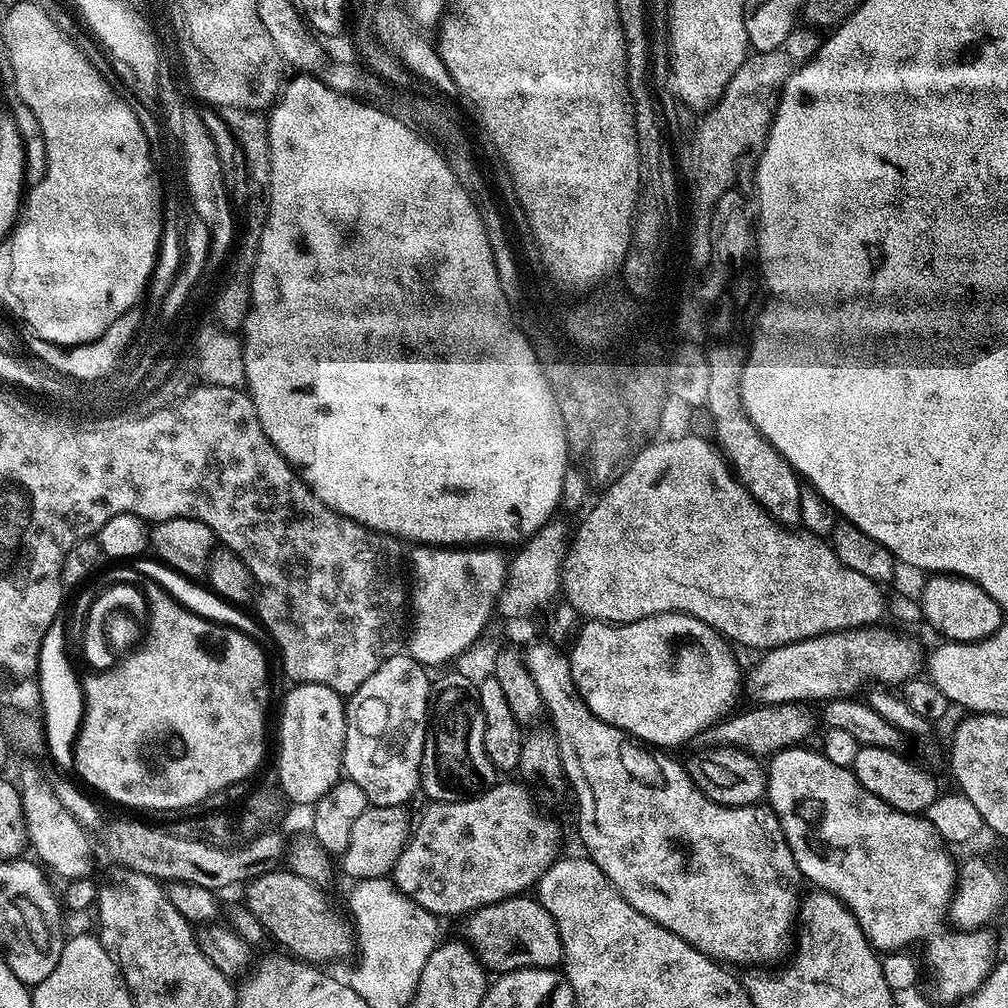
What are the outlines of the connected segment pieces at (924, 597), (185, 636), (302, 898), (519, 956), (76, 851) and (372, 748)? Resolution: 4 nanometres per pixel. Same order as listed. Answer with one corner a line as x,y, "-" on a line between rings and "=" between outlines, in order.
932,574
927,577
924,584
924,593
918,596
918,601
923,612
923,619
936,632
941,632
943,639
948,642
971,644
974,640
985,640
990,634
994,634
1005,623
1006,613
1000,609
998,602
982,590
972,580
966,580
963,576
949,576
947,574
=
144,580
142,584
142,591
144,599
147,601
147,623
146,623
146,635
143,637
142,643
135,650
127,653
120,660
119,663
113,665
112,668
108,668
104,671
93,671
90,676
83,677
83,695
84,695
84,712
83,716
96,716
96,712
128,712
128,724
88,724
82,720
80,723
80,731
75,738
75,765
74,772
77,772
86,783
87,787
91,789
93,793
101,792
104,796
109,796
116,804
125,804
128,808
188,808
191,804
200,804
207,796
212,796
215,792
220,792
223,788
228,788
231,784
236,784
239,780
244,780
260,763
264,760
264,691
268,688
268,664
264,661
264,652
257,641
252,640
246,633
239,632
237,628
230,628
226,624
218,624
215,620
207,620
202,618
198,614
194,614
189,608
182,607
174,597
172,597
166,589
162,587
158,582
153,580
=
273,870
257,876
255,880
247,881
246,889
248,893
242,897
243,903
258,918
258,922
263,926
265,933
272,936
281,944
281,949
287,950
293,957
305,962
324,962
336,952
336,943
340,940
340,935
344,932
344,924
332,913
328,906
328,900
323,896
321,889
317,885
300,878
298,874
289,870
=
528,894
511,896
497,904
479,908
471,917
471,943
478,951
484,966
493,973
503,974
519,968
556,968
564,959
562,938
558,934
558,926
554,922
554,918
540,905
539,899
532,897
531,900
530,897
531,895
=
30,760
21,761
17,785
20,789
20,801
22,802
23,818
27,826
27,836
30,848
33,848
36,857
50,872
51,870
62,876
64,880
85,879
91,875
92,868
92,846
89,833
74,818
58,798
55,787
52,782
48,782
45,776
33,766
34,762
=
407,654
391,656
358,690
347,697
344,709
346,734
344,735
344,763
342,772
347,779
362,786
372,806
404,806
420,788
420,767
424,743
428,733
428,709
430,707
429,669

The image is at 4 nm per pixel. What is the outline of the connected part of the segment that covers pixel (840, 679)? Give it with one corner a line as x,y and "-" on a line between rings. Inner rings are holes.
869,626
867,628
849,628
846,632
827,632
825,636
815,636
809,640
799,640
786,646
769,648
764,656
752,669
747,669
742,680
742,688
753,705
765,704
795,704
808,702
808,699
827,702
837,698
848,698
853,695
855,688
863,686
870,678
872,682
881,682
886,686
900,686
904,681
913,679
916,672
922,668
922,652
912,640
904,636
895,636
892,632
883,632
883,627

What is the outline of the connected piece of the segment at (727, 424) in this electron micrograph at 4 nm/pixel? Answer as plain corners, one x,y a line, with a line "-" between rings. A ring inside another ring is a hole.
730,350
726,354
713,354
710,362
710,391
706,393
706,411
712,415
712,428
716,431
715,443
728,461
740,485
754,497
778,524
800,524
801,477
782,458
770,441
750,422
742,406
740,378
743,359

